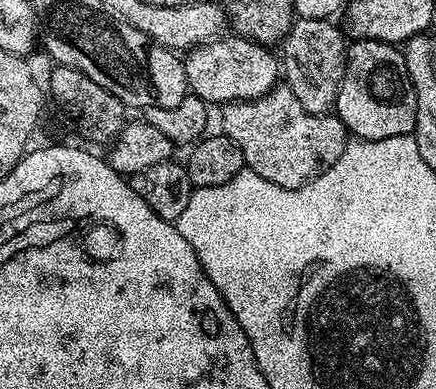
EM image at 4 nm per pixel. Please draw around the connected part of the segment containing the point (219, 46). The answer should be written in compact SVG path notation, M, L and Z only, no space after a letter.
M218 37L209 43L201 43L184 56L185 76L189 82L189 91L198 95L207 105L224 105L235 101L251 101L268 93L270 89L279 83L279 59L272 55L270 48L262 43L257 43L250 38L232 37L225 39Z

